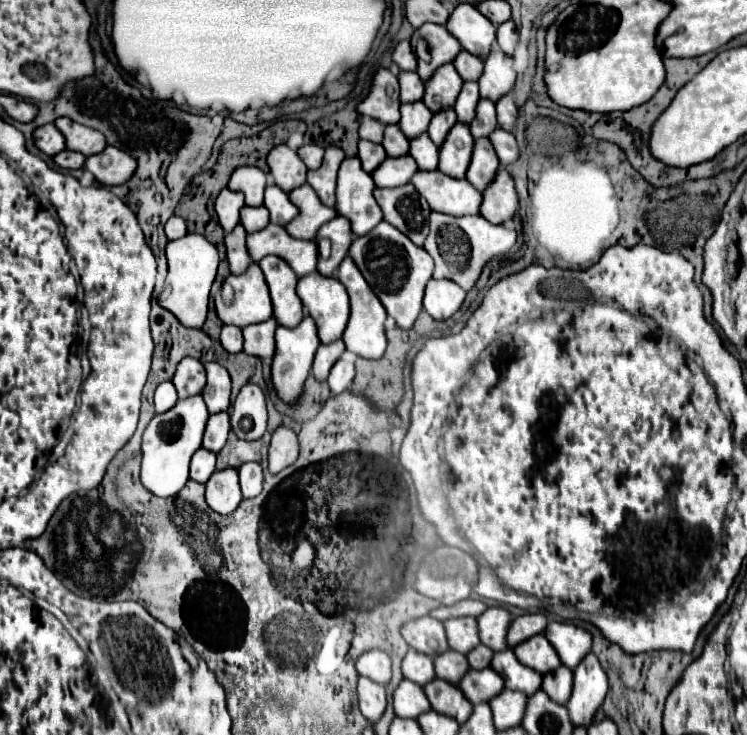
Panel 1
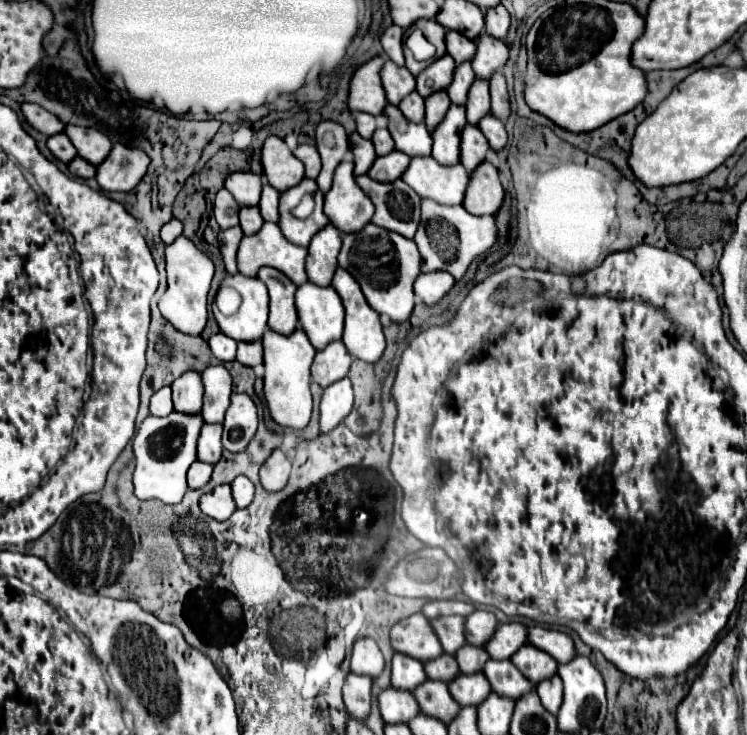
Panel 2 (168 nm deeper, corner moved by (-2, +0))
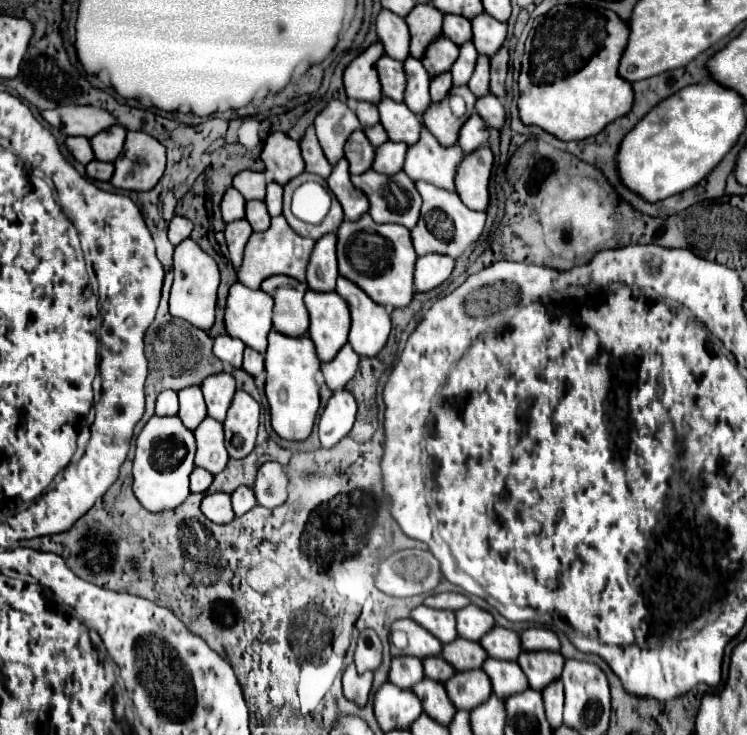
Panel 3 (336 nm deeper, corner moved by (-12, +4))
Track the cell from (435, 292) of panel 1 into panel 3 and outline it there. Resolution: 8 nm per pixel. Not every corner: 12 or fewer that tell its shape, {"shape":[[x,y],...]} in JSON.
{"shape":[[442,254],[416,260],[414,286],[428,292],[450,278],[454,260]]}

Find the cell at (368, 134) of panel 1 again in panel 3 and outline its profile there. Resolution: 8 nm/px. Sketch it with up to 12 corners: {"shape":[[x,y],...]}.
{"shape":[[368,102],[358,104],[358,120],[366,126],[380,122],[378,106]]}

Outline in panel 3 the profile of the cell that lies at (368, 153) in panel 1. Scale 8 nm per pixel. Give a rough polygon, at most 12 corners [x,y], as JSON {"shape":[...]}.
{"shape":[[362,128],[350,134],[344,156],[350,174],[372,168],[376,150]]}

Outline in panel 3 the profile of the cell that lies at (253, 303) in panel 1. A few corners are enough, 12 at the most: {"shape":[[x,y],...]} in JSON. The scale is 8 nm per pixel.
{"shape":[[230,286],[226,332],[264,352],[274,298]]}

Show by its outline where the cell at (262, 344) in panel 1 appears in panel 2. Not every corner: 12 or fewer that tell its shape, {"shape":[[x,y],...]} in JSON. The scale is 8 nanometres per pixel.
{"shape":[[240,342],[236,360],[250,368],[262,364],[262,344]]}

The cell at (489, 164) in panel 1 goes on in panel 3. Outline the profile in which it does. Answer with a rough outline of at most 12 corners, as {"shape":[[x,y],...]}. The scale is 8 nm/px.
{"shape":[[474,112],[458,144],[466,154],[488,142],[486,124]]}

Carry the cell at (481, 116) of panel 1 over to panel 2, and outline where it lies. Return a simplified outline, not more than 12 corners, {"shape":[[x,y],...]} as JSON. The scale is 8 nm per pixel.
{"shape":[[476,78],[468,90],[466,120],[476,126],[490,112],[488,82]]}

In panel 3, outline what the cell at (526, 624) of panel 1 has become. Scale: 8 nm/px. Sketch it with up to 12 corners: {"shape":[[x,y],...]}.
{"shape":[[502,626],[484,634],[488,656],[516,660],[520,634]]}

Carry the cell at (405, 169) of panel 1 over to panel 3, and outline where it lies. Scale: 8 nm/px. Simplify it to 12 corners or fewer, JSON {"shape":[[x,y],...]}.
{"shape":[[404,144],[376,148],[372,170],[398,174],[404,166]]}

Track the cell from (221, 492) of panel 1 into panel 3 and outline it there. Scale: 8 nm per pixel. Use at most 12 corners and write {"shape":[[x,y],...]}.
{"shape":[[206,494],[202,512],[216,524],[234,520],[232,496]]}

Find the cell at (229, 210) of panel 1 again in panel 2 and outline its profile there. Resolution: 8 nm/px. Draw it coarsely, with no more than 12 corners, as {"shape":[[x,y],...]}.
{"shape":[[226,188],[216,194],[214,216],[220,228],[238,226],[238,202]]}

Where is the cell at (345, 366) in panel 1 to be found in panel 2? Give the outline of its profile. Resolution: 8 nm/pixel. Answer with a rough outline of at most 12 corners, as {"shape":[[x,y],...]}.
{"shape":[[342,378],[324,388],[320,432],[334,430],[350,414],[352,384]]}

